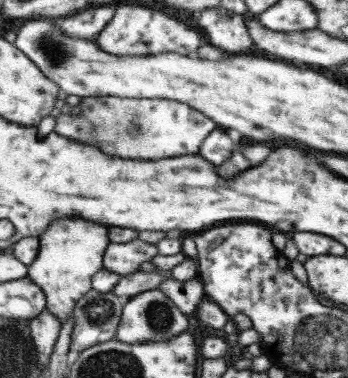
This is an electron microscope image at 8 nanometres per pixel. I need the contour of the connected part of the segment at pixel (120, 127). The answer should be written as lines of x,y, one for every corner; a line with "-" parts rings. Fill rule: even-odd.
103,96
82,98
81,116
85,116
96,127
95,142
91,146
99,146
103,152
117,154
121,158
143,158
143,160
159,160
159,158
173,158
185,154
197,154
204,140
219,128
215,121
204,113
192,108
189,104
168,99
134,99
122,96

